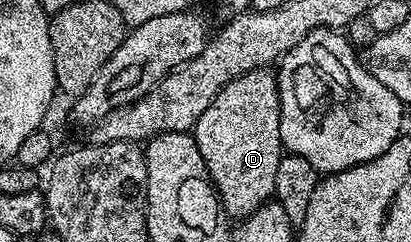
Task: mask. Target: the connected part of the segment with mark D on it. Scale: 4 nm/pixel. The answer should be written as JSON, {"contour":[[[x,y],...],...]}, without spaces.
{"contour":[[[257,68],[228,82],[212,106],[200,114],[192,135],[227,217],[241,218],[255,212],[273,197],[276,169],[284,155],[277,75],[270,68]]]}

